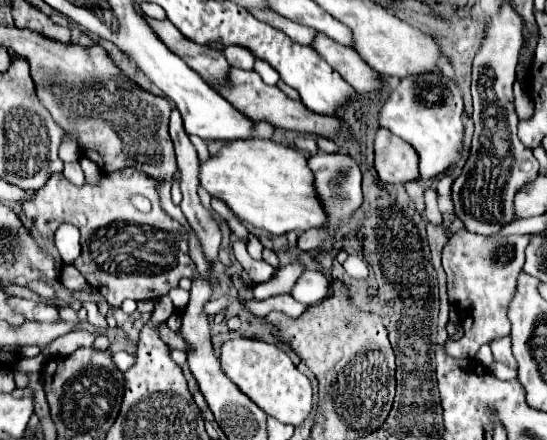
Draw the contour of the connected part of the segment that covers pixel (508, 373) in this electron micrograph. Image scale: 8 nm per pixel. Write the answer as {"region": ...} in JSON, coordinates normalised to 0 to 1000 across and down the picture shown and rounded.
{"region":[[[899,827],[896,836],[892,836],[907,859],[914,859],[914,864],[940,864],[943,855],[947,855],[947,845],[940,841],[940,836],[932,836],[932,832],[925,832],[925,827]]]}

